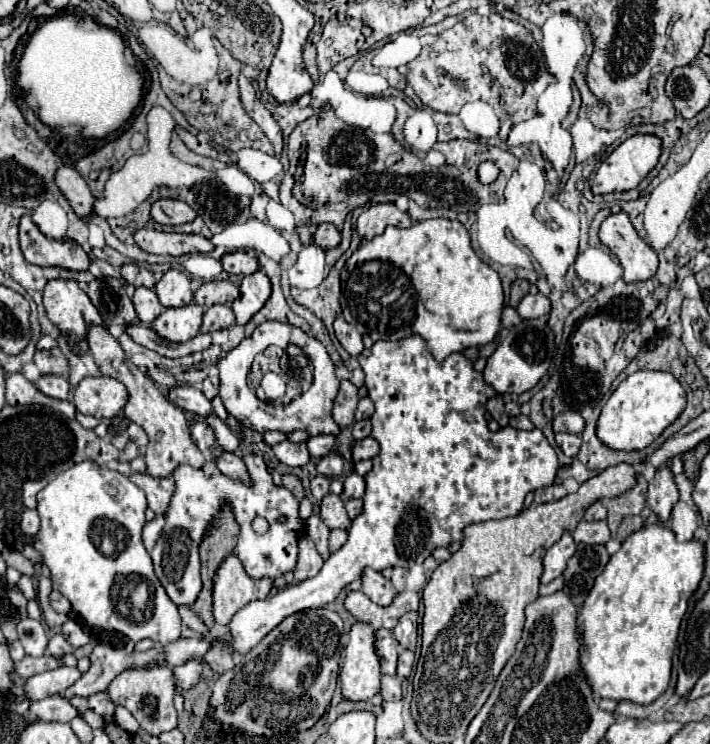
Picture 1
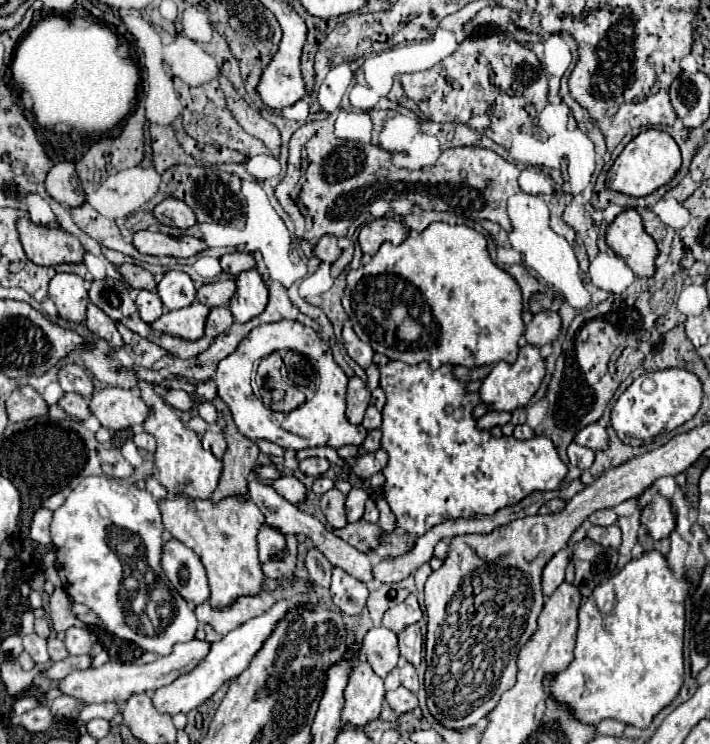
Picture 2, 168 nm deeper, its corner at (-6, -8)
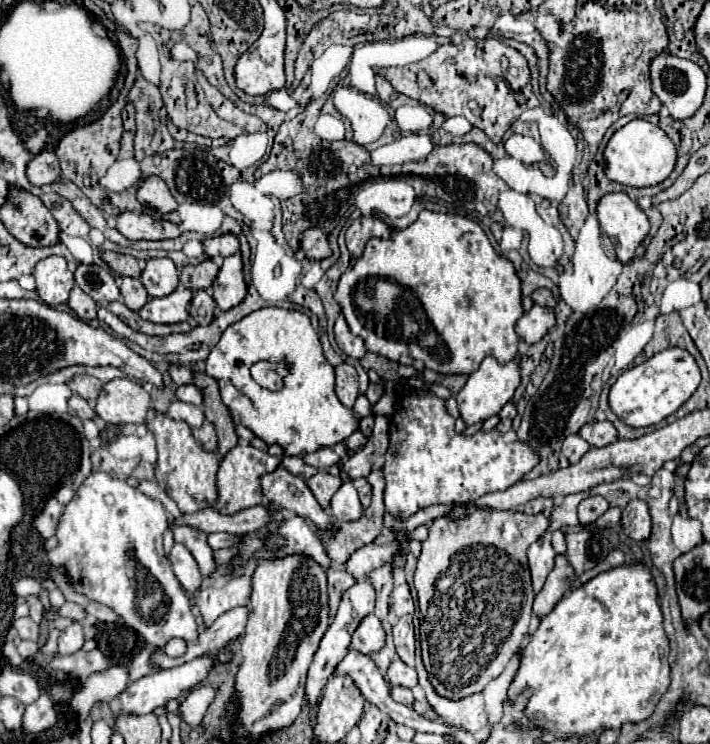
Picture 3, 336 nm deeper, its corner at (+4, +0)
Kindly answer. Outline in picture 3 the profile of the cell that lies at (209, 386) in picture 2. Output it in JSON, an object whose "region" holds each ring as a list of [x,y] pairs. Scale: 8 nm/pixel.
{"region":[[[170,365],[170,377],[176,385],[190,385],[192,383],[192,369],[184,367],[184,365]]]}

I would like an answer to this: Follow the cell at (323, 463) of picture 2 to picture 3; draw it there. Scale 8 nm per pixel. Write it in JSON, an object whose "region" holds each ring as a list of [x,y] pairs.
{"region":[[[338,443],[338,445],[322,447],[322,449],[314,451],[314,453],[308,453],[308,455],[304,455],[302,459],[304,459],[304,463],[316,467],[318,471],[326,471],[330,465],[338,463],[344,455],[346,455],[346,445]]]}

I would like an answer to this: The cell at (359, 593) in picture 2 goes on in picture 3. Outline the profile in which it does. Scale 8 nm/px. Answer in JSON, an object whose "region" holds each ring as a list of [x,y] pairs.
{"region":[[[330,567],[326,571],[328,577],[328,597],[330,597],[330,617],[334,617],[342,595],[346,593],[346,589],[350,589],[350,585],[354,585],[354,577],[350,577],[350,573],[346,573],[344,567]]]}

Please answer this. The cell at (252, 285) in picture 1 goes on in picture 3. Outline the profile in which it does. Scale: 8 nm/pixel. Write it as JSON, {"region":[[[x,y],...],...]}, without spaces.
{"region":[[[240,253],[230,255],[224,259],[224,265],[212,285],[212,295],[216,305],[226,311],[232,309],[234,305],[242,303],[246,297],[246,281],[244,281],[244,273],[242,273],[242,257]]]}

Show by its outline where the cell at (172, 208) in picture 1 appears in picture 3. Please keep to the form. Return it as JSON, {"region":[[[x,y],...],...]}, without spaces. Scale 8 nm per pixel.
{"region":[[[148,177],[140,189],[138,189],[138,201],[154,211],[158,211],[160,215],[172,213],[178,209],[176,199],[172,197],[168,185],[160,179],[160,177]]]}

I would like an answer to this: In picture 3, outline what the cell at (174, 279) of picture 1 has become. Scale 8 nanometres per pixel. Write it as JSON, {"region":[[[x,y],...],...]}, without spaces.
{"region":[[[150,259],[140,279],[150,297],[166,297],[180,283],[178,269],[170,259]]]}

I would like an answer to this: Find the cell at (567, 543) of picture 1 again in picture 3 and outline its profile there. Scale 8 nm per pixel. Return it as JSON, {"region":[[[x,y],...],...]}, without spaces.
{"region":[[[542,535],[536,543],[530,545],[528,549],[528,563],[530,563],[530,573],[532,573],[532,587],[538,593],[544,587],[544,581],[548,573],[554,567],[554,549],[550,543],[550,535]]]}

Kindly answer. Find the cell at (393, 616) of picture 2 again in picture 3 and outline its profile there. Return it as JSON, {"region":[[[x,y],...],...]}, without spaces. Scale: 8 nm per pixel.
{"region":[[[400,583],[394,587],[390,595],[390,611],[396,613],[396,617],[402,617],[406,613],[414,613],[414,601],[410,597],[408,583]]]}

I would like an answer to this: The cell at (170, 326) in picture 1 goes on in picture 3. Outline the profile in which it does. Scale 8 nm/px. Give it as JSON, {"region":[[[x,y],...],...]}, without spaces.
{"region":[[[178,287],[174,293],[158,299],[150,299],[142,311],[140,317],[152,323],[170,325],[170,323],[182,323],[188,317],[188,305],[192,301],[192,291],[186,287]]]}

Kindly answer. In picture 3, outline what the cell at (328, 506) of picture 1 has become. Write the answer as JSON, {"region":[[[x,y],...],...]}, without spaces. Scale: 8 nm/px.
{"region":[[[326,471],[316,473],[316,475],[310,477],[306,483],[308,483],[312,495],[316,497],[316,501],[320,503],[322,509],[328,509],[328,507],[330,507],[332,495],[334,495],[334,493],[338,491],[338,487],[342,485],[340,477],[332,477],[332,475],[326,473]]]}

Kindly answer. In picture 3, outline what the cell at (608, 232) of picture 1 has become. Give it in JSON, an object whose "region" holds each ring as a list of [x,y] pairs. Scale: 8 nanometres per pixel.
{"region":[[[608,193],[598,203],[600,229],[610,237],[616,257],[628,265],[648,235],[648,217],[626,193]]]}

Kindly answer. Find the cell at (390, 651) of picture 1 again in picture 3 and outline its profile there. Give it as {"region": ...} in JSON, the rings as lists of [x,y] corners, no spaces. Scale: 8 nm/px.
{"region":[[[374,613],[366,615],[352,635],[352,649],[360,651],[364,655],[372,655],[372,653],[380,651],[384,647],[384,643],[386,643],[386,633],[384,633],[380,619]]]}

